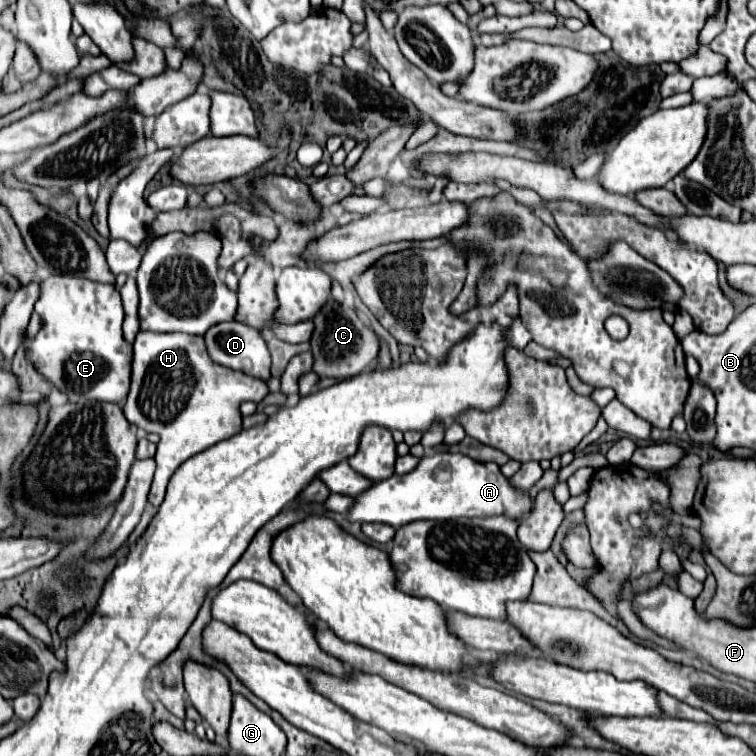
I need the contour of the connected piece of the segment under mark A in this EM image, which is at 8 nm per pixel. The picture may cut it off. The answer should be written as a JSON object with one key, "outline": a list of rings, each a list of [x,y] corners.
{"outline":[[[438,453],[422,457],[418,467],[408,475],[392,475],[382,483],[374,483],[356,497],[354,507],[346,515],[358,523],[388,523],[394,529],[418,519],[460,519],[460,517],[494,517],[506,515],[520,521],[532,511],[532,499],[510,485],[496,463],[480,463],[460,453]]]}

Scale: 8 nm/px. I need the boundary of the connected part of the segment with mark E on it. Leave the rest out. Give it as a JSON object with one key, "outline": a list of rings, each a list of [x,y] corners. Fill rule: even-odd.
{"outline":[[[48,277],[40,283],[40,287],[42,295],[34,305],[34,311],[42,317],[42,329],[30,343],[30,361],[34,367],[38,365],[38,371],[74,403],[86,399],[118,403],[120,399],[126,399],[132,377],[132,345],[122,335],[124,309],[120,293],[112,285],[76,277]]]}

